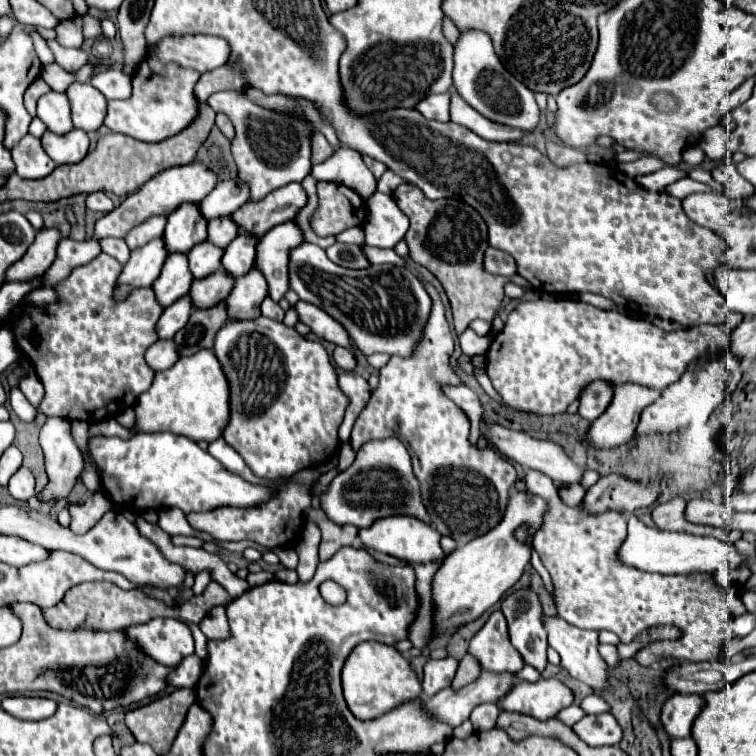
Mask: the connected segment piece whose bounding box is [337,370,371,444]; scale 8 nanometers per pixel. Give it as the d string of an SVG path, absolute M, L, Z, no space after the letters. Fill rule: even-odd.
M339 370L339 386L349 398L349 406L345 410L345 418L343 418L343 424L339 426L339 434L337 434L339 444L345 444L349 440L355 418L365 408L369 396L371 396L371 390L369 390L369 384L365 378L361 378L359 374L353 374L353 372L343 372L343 370Z

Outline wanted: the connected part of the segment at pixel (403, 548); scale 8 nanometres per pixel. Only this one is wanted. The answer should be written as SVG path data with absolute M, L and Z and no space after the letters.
M393 516L393 518L379 518L379 522L373 522L373 526L359 530L359 538L365 546L375 548L379 552L397 556L409 564L415 562L429 562L433 558L443 558L443 550L439 546L439 534L433 530L427 522L421 522L419 518L409 516Z

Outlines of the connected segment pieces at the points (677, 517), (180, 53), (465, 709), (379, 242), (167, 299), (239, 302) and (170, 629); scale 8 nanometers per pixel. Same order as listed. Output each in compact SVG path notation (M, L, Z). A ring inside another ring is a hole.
M675 496L663 504L657 504L651 512L651 518L657 528L669 530L669 532L687 532L687 534L697 534L697 536L715 536L719 540L725 540L727 544L735 544L735 540L741 538L741 532L737 530L723 530L723 528L713 528L713 526L701 526L701 524L691 524L683 518L685 510L685 500L681 496Z
M217 36L165 38L157 46L157 56L161 62L175 62L183 68L193 68L201 74L223 66L229 54L229 44Z
M485 670L475 682L463 686L459 692L453 688L443 688L435 696L427 698L425 708L439 720L459 726L469 718L475 706L483 702L499 704L499 700L513 688L515 678L515 674L489 674L489 670Z
M375 192L367 202L365 244L375 248L395 248L409 230L409 218L399 210L393 196Z
M173 252L165 260L165 266L163 266L159 278L153 282L153 290L155 290L161 306L167 308L189 292L189 286L195 278L187 264L189 264L187 254L181 254L181 252Z
M253 266L253 270L249 270L249 274L241 276L235 280L235 286L227 298L227 312L229 318L257 318L259 306L267 296L267 282L265 276L257 270L257 266Z
M155 618L143 626L127 628L127 634L145 654L165 666L175 666L195 652L191 628L175 618Z

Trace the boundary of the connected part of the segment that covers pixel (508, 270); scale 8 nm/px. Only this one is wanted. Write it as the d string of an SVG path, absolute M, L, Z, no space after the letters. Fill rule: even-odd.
M487 248L487 252L485 252L485 270L493 272L493 274L501 274L501 276L515 276L517 274L517 264L507 252Z

